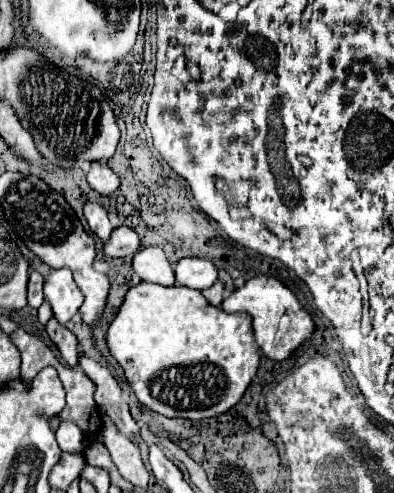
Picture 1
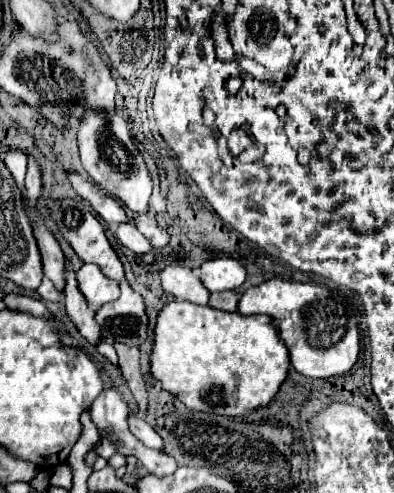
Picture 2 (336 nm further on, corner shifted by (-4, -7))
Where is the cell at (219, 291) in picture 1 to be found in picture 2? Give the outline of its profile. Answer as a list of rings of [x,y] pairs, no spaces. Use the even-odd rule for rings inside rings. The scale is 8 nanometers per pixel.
[[[222,291],[222,293],[212,293],[210,295],[210,307],[214,309],[224,309],[224,311],[238,311],[238,293],[236,291]]]

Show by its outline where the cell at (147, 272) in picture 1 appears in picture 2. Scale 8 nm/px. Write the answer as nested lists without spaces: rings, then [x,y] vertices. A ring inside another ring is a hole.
[[[170,265],[160,273],[162,287],[166,293],[174,295],[182,301],[192,301],[196,305],[208,305],[210,291],[202,285],[202,281],[196,277],[196,273],[188,267]]]

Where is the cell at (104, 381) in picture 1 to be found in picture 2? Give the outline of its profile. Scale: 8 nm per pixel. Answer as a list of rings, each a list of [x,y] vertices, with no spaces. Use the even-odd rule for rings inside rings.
[[[66,259],[64,263],[64,277],[66,277],[66,285],[64,285],[64,295],[66,295],[66,311],[72,319],[72,323],[78,327],[78,331],[82,333],[84,339],[88,339],[92,345],[98,345],[100,341],[100,327],[96,325],[96,311],[90,309],[86,297],[80,293],[78,289],[78,281],[76,281],[76,271],[72,267],[72,263]]]

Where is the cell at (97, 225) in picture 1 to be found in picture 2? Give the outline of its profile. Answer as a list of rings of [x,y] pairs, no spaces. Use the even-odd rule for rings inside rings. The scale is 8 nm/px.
[[[122,223],[118,229],[116,229],[116,237],[118,241],[128,247],[130,251],[134,253],[148,253],[152,251],[154,247],[150,245],[150,241],[132,225],[132,223]]]

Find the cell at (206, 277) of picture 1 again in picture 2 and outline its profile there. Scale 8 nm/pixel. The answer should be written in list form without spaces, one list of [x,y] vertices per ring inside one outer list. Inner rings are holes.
[[[218,257],[200,267],[200,279],[210,293],[238,289],[246,281],[246,269],[232,257]]]

